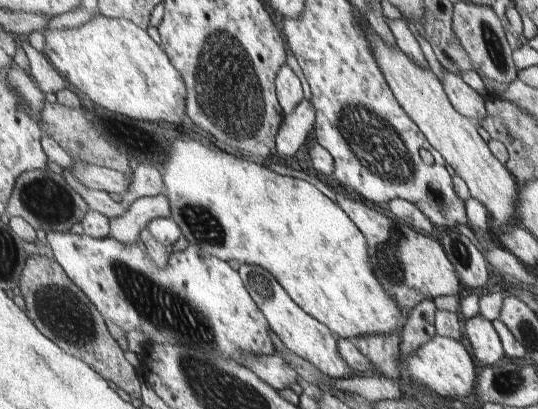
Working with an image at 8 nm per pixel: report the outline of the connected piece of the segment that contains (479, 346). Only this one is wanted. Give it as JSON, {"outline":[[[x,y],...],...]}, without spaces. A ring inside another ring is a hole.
{"outline":[[[478,314],[468,319],[464,328],[473,356],[481,364],[490,367],[503,362],[506,349],[493,321]]]}

